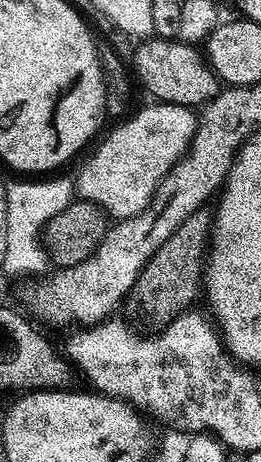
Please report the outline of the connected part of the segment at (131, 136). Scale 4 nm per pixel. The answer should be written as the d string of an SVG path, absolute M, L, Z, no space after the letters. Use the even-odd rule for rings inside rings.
M152 102L149 108L134 112L95 145L96 153L74 182L79 199L94 202L117 221L129 220L149 208L160 183L191 148L198 125L197 113L181 104Z

